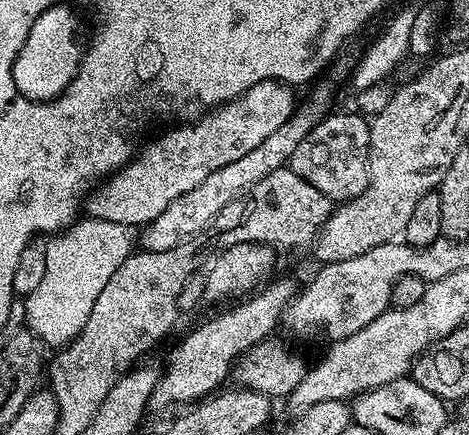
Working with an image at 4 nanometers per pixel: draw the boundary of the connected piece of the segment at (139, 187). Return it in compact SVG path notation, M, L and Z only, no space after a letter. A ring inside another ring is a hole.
M280 81L255 83L246 93L240 93L234 101L226 101L212 111L196 118L192 123L181 123L178 129L169 129L157 137L145 150L138 152L116 173L104 178L86 196L83 209L90 217L130 227L144 227L155 219L179 195L187 195L211 171L243 159L247 151L255 151L267 135L271 135L283 123L289 121L295 108L294 90ZM205 129L209 137L200 137Z

